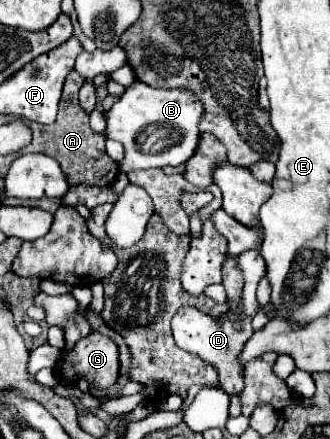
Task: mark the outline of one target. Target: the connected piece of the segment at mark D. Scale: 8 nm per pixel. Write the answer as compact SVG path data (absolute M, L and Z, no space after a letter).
M246 252L246 254L238 254L238 268L244 274L244 294L242 294L242 306L240 312L228 310L220 320L202 314L198 308L182 308L178 310L178 314L172 318L172 332L174 332L174 340L182 350L190 350L192 354L202 356L206 362L210 362L212 366L218 368L218 376L220 376L220 384L224 388L226 394L230 396L238 396L244 390L244 378L242 378L242 366L238 366L238 354L244 346L244 342L250 338L252 330L252 316L256 314L256 310L260 308L260 304L256 302L256 286L260 282L260 278L264 278L264 260L260 258L260 252Z

